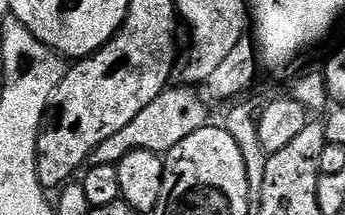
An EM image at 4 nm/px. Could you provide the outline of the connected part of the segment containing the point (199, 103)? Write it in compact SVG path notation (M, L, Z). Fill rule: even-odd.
M182 83L177 87L178 89L167 87L151 103L147 103L147 107L143 107L143 111L139 111L139 115L135 115L135 119L127 123L127 127L115 131L111 139L99 143L91 158L92 164L116 165L123 159L123 155L136 149L168 155L172 149L179 147L179 143L183 143L183 139L187 139L187 135L195 135L195 131L210 124L209 109L205 106L206 98L204 96L201 98L196 93L198 92L196 88Z

